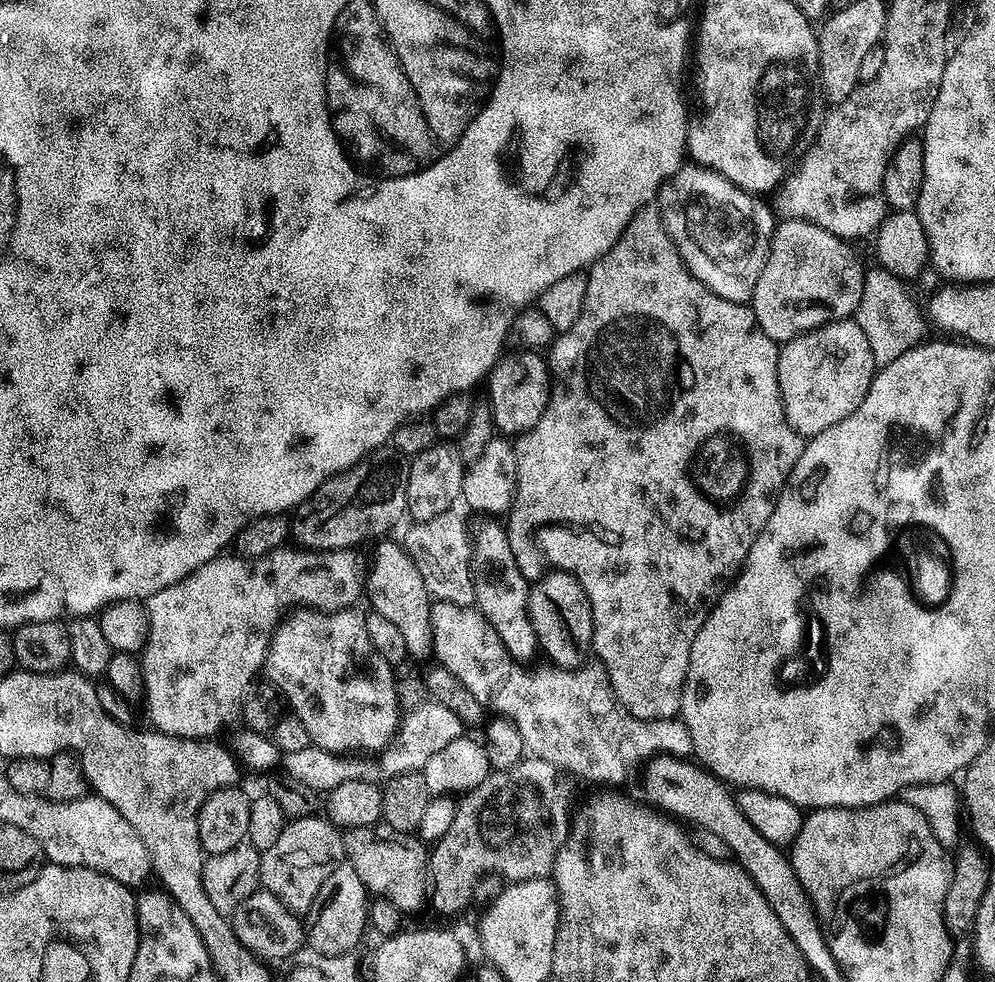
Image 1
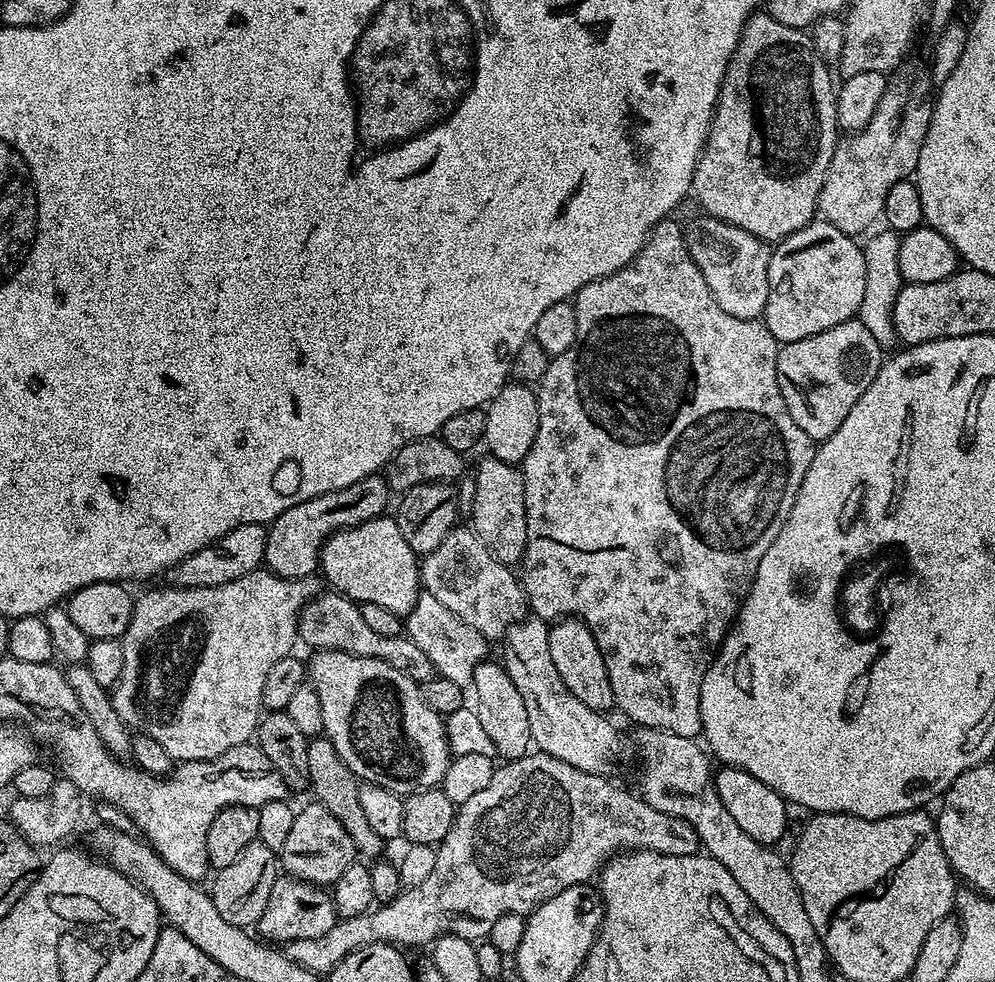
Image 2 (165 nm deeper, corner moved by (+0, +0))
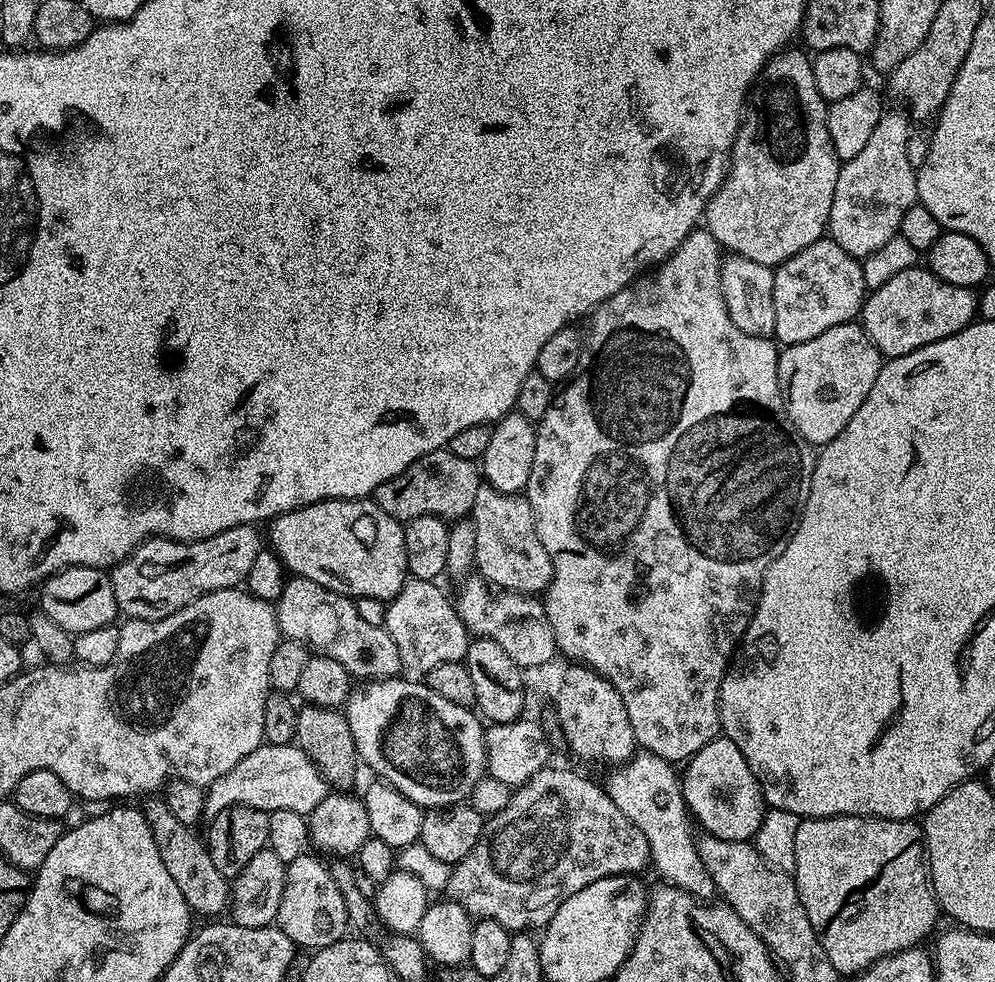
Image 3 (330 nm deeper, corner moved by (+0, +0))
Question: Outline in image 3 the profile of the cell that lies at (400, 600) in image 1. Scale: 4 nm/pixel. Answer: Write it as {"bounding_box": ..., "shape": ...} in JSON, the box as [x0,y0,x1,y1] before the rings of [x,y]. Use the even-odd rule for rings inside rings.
{"bounding_box":[266,499,408,600],"shape":[[[371,499],[323,500],[305,508],[295,508],[277,516],[266,528],[266,540],[271,551],[292,576],[305,576],[318,586],[326,586],[331,592],[341,592],[343,596],[355,598],[378,598],[393,600],[404,588],[408,563],[404,545],[404,524],[390,518]]]}

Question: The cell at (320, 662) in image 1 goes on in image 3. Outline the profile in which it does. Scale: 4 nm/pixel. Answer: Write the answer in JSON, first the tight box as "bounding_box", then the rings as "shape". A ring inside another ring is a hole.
{"bounding_box":[346,679,486,808],"shape":[[[404,679],[373,680],[357,687],[349,696],[346,715],[350,734],[354,734],[357,757],[363,767],[365,764],[376,775],[373,777],[395,786],[419,808],[449,808],[452,804],[465,803],[486,776],[485,725],[473,709],[454,706],[454,702],[446,702],[442,694],[434,694],[427,684]]]}

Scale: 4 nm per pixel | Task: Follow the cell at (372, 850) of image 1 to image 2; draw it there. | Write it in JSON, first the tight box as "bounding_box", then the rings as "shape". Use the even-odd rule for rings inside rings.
{"bounding_box":[306,738,386,857],"shape":[[[327,738],[309,739],[306,750],[306,770],[308,771],[308,788],[316,795],[313,796],[315,803],[330,810],[330,814],[334,814],[338,822],[342,822],[342,830],[350,834],[350,842],[354,842],[357,853],[361,857],[376,856],[383,848],[386,848],[385,841],[381,840],[378,834],[374,834],[374,830],[370,830],[370,822],[366,822],[358,806],[360,784],[357,776],[350,770],[350,766],[346,766],[346,762],[342,762],[338,750],[334,750],[334,746]]]}

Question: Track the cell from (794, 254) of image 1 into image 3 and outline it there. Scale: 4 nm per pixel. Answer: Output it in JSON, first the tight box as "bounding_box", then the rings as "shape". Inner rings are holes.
{"bounding_box":[774,238,865,346],"shape":[[[831,238],[814,242],[774,269],[775,339],[784,346],[806,342],[834,326],[855,321],[865,295],[863,263]]]}

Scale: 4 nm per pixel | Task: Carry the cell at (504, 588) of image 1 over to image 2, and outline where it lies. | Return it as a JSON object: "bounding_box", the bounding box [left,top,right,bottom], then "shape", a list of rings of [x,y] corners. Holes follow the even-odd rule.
{"bounding_box":[502,618,624,774],"shape":[[[535,618],[519,620],[508,628],[508,635],[503,637],[502,644],[508,647],[508,653],[502,657],[504,669],[510,674],[510,682],[518,686],[518,694],[522,694],[522,702],[526,702],[526,714],[530,714],[530,734],[533,745],[548,756],[558,758],[578,770],[595,772],[597,774],[611,773],[612,762],[619,758],[624,744],[616,733],[616,728],[607,719],[607,715],[590,710],[586,702],[578,702],[570,690],[566,690],[566,682],[558,675],[558,669],[550,658],[549,625]]]}

